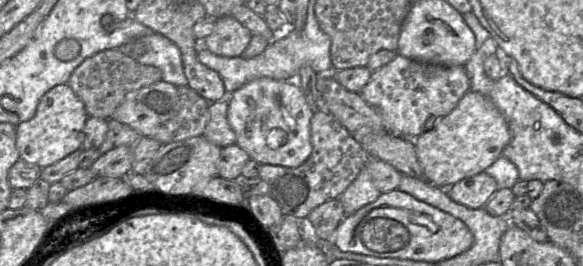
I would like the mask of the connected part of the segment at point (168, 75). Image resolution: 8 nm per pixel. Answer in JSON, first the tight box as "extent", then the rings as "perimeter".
{"extent":[118,33,187,87],"perimeter":[[[160,33],[143,36],[118,48],[140,64],[157,67],[162,72],[162,81],[175,87],[187,86],[179,47]]]}

